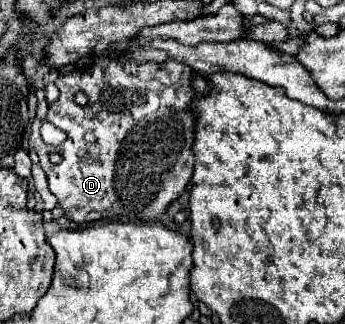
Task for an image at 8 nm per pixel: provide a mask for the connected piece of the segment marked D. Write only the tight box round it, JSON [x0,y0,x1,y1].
[29,59,195,223]

